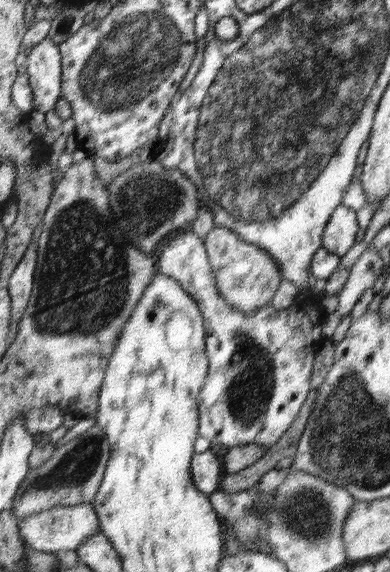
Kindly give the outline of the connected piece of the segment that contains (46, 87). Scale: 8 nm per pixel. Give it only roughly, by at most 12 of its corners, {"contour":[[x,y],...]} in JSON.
{"contour":[[52,40],[27,55],[33,109],[61,97],[61,55]]}

